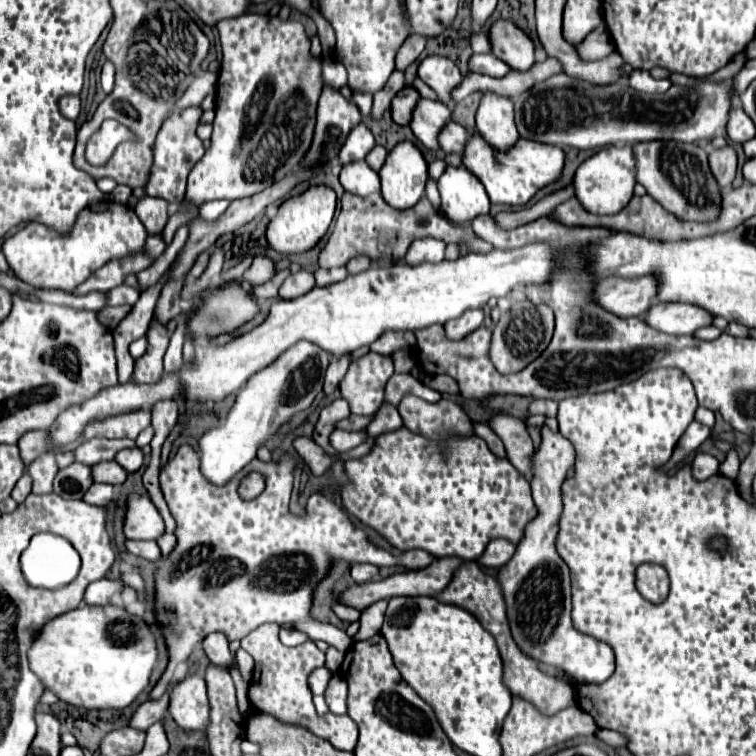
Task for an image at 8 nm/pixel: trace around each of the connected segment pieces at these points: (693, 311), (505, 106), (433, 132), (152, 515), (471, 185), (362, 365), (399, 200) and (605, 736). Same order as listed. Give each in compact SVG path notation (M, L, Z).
M670 303L652 305L644 315L640 315L650 327L668 335L692 335L696 329L712 323L712 315L696 305Z
M484 93L476 113L476 127L482 139L488 141L494 149L510 149L518 141L512 101L492 93Z
M420 99L418 107L414 109L410 127L426 149L436 151L436 149L440 149L440 143L438 143L440 129L450 121L450 117L452 117L452 111L446 105L442 105L440 101Z
M140 495L130 497L124 533L128 539L150 539L150 541L156 541L164 535L162 515L148 497Z
M446 167L438 179L442 211L454 225L472 223L478 215L490 213L484 185L464 167Z
M366 353L356 359L340 383L342 397L350 403L352 413L372 415L384 403L384 385L392 375L392 359L388 355Z
M398 143L380 169L382 197L394 209L410 209L424 195L428 181L428 165L416 145Z
M599 729L596 735L601 741L605 743L606 740L606 742L613 747L626 747L626 745L628 745L626 735L620 735L620 733L613 730Z

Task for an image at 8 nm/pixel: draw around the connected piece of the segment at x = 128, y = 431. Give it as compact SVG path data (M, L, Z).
M140 409L124 417L108 417L88 425L84 431L84 439L92 439L96 435L102 435L108 439L116 439L116 437L136 439L138 433L146 429L148 425L150 425L150 409Z

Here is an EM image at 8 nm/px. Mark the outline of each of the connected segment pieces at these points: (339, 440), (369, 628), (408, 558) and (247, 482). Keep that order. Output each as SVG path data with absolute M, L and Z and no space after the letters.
M336 429L330 435L330 443L338 453L348 453L354 447L358 447L360 443L364 443L366 439L366 431L346 431L346 429Z
M378 601L378 603L374 603L374 605L370 605L368 609L362 611L362 615L360 615L360 631L354 637L356 641L368 639L368 637L380 633L386 605L388 605L388 601Z
M406 551L400 555L400 561L404 561L404 565L408 569L422 569L430 563L430 555L426 551Z
M250 473L242 483L240 483L240 495L244 499L254 499L260 495L264 489L264 477L260 473Z

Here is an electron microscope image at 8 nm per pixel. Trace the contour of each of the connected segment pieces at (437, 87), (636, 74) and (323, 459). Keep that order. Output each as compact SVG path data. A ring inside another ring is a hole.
M436 55L426 57L418 65L418 77L436 93L452 93L462 83L462 75L454 65L454 61L450 61L448 57L436 57Z
M634 69L630 73L630 87L634 87L636 91L644 91L644 93L662 93L670 89L670 79L654 79L648 71L642 69Z
M298 437L298 439L294 441L294 447L296 447L296 451L304 457L306 465L310 467L310 471L312 471L314 475L322 475L324 471L330 469L332 459L326 457L326 453L324 453L312 439L308 439L308 437Z

